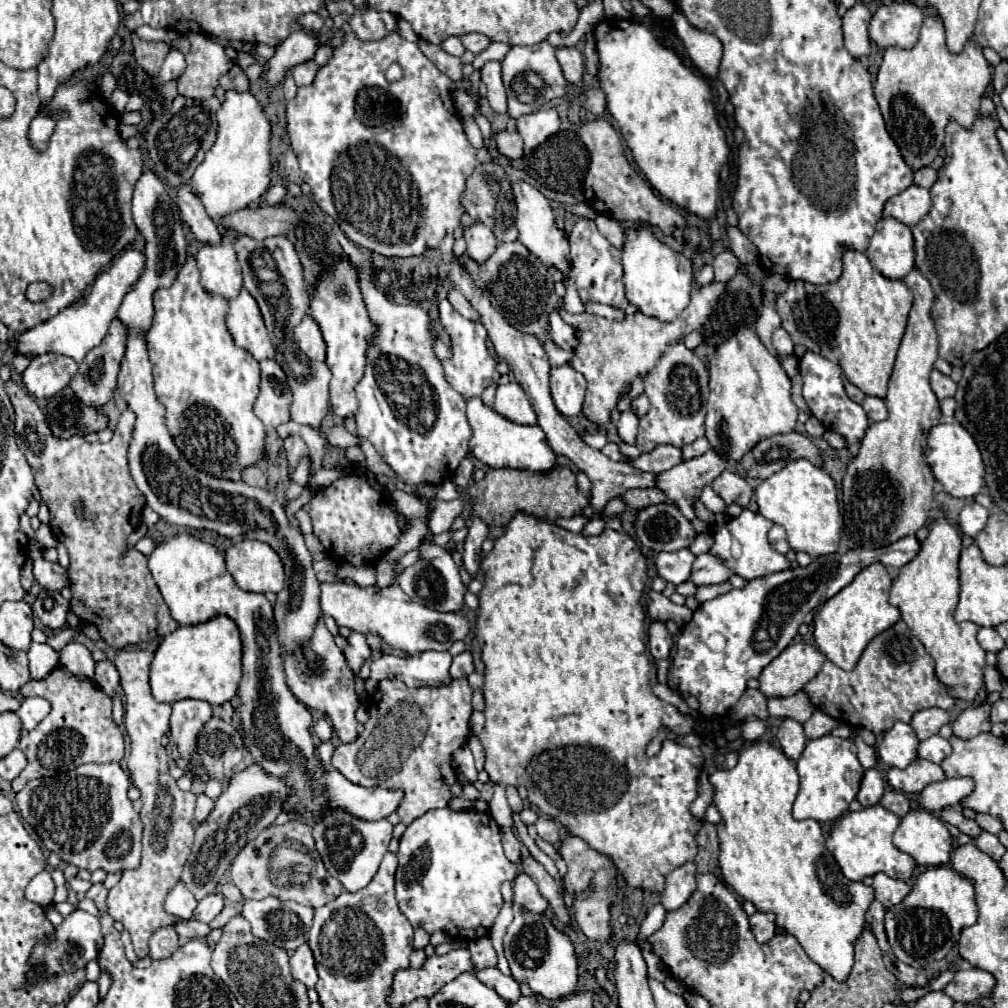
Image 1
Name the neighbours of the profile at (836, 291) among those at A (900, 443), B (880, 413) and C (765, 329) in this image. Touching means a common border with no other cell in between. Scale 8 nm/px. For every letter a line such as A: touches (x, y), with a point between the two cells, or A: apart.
A: touches (902, 336)
B: touches (875, 396)
C: touches (777, 314)

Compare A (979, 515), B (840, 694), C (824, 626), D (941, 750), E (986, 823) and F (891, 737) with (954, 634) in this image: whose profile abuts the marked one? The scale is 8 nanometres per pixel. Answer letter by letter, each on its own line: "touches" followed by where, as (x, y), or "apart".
A: touches (960, 529)
B: touches (932, 657)
C: touches (889, 595)
D: apart
E: apart
F: apart

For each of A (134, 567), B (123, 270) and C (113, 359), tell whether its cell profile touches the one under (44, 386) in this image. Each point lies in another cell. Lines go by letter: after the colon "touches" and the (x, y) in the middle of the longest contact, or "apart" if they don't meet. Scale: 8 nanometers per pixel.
A: touches (30, 394)
B: touches (59, 354)
C: touches (72, 376)

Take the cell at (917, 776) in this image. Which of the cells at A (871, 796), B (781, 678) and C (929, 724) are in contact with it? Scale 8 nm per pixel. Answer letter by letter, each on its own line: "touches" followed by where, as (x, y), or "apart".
A: touches (885, 780)
B: apart
C: apart

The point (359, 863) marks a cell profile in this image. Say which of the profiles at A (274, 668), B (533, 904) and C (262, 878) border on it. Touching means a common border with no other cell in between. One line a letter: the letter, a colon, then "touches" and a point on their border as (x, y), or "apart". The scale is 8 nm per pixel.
A: touches (348, 811)
B: apart
C: touches (323, 861)

